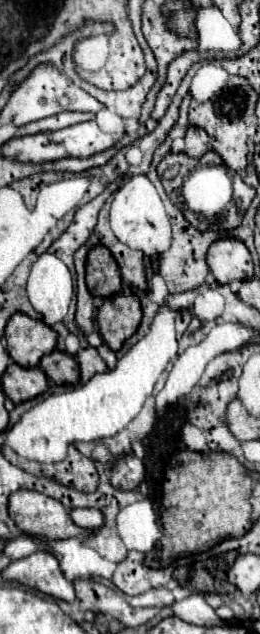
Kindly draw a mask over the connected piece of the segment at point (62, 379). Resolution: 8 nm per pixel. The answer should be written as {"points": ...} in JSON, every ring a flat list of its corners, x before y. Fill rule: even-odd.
{"points":[[51,352,41,358,39,368,55,382,55,384,77,384,79,382,79,364,73,356,65,352]]}

